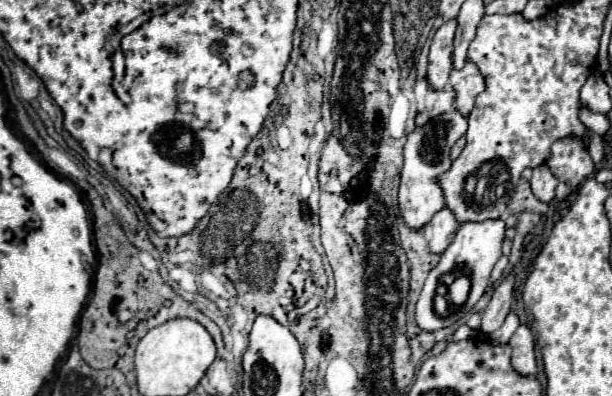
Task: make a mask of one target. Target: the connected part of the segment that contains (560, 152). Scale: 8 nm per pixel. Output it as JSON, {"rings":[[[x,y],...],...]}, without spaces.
{"rings":[[[574,136],[556,140],[550,148],[550,158],[546,160],[552,174],[558,178],[556,198],[564,200],[574,186],[578,186],[592,170],[594,162],[588,154],[588,146]]]}

